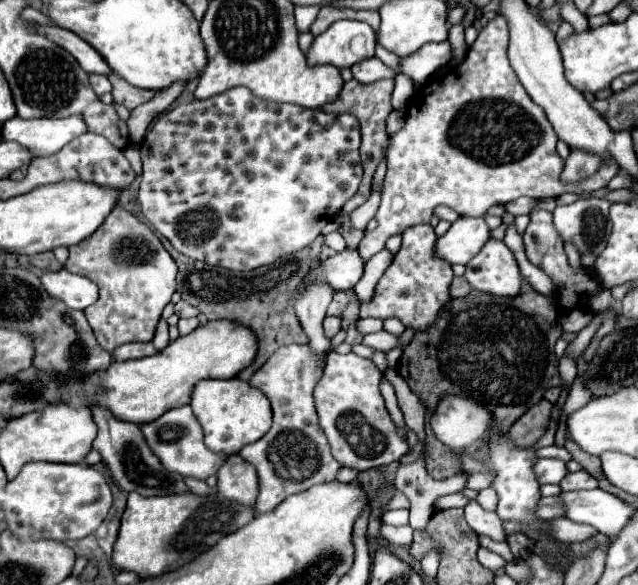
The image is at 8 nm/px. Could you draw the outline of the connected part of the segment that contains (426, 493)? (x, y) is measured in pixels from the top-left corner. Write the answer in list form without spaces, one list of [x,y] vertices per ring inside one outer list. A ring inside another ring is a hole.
[[[423,448],[416,463],[400,465],[398,471],[396,471],[394,485],[396,485],[396,489],[402,491],[402,493],[408,497],[408,501],[412,503],[412,507],[410,507],[410,527],[412,527],[412,529],[420,529],[420,531],[426,529],[426,523],[430,521],[430,517],[432,517],[432,513],[434,513],[434,501],[436,501],[438,497],[442,497],[442,495],[452,495],[452,493],[462,491],[464,485],[466,485],[466,479],[468,479],[468,475],[464,475],[464,473],[460,473],[460,475],[452,477],[452,479],[444,479],[444,481],[432,479],[426,470],[425,448]]]

